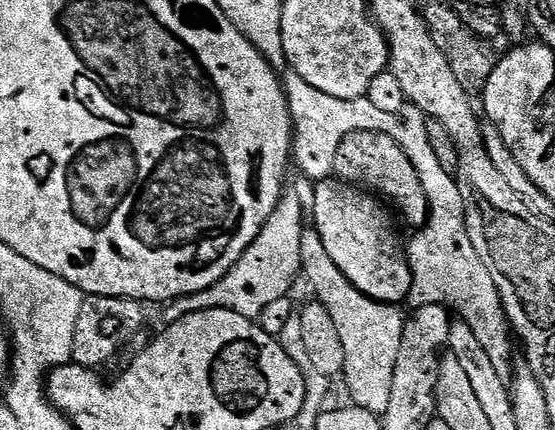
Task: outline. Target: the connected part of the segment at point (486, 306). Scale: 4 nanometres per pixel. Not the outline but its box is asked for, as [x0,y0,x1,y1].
[284,72,514,377]

